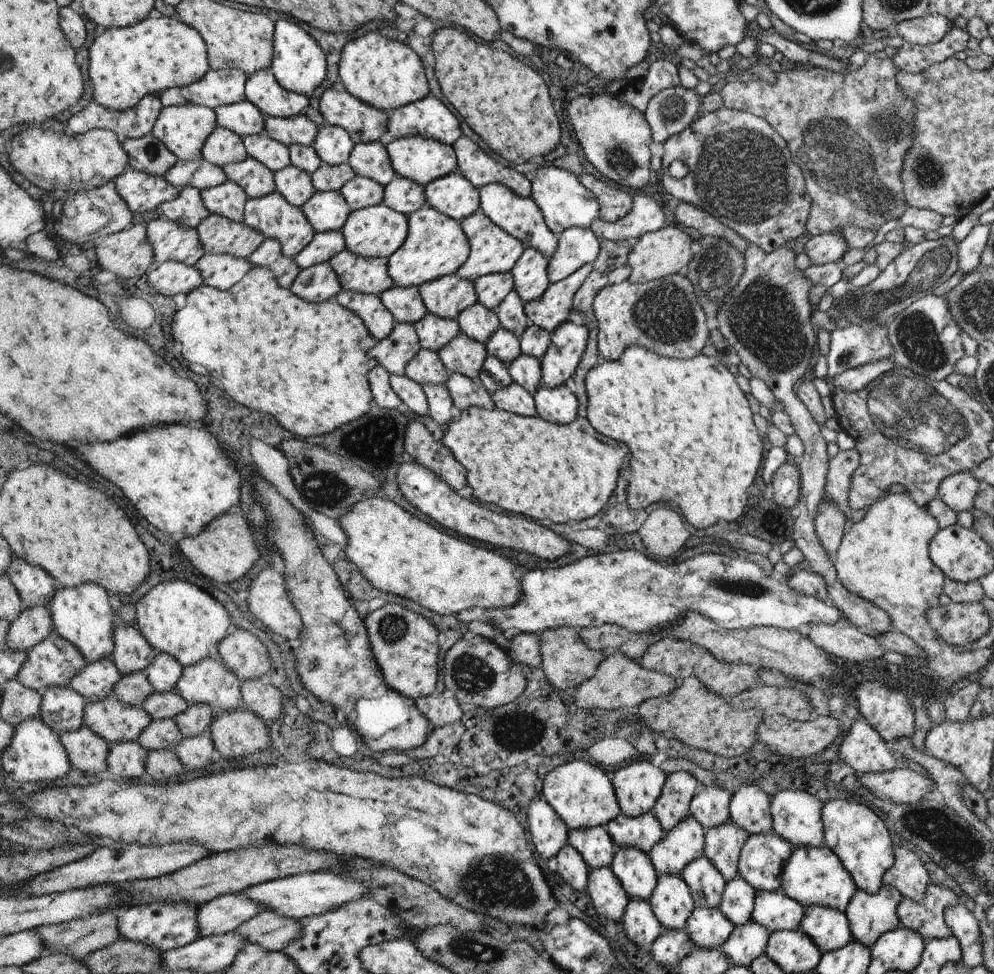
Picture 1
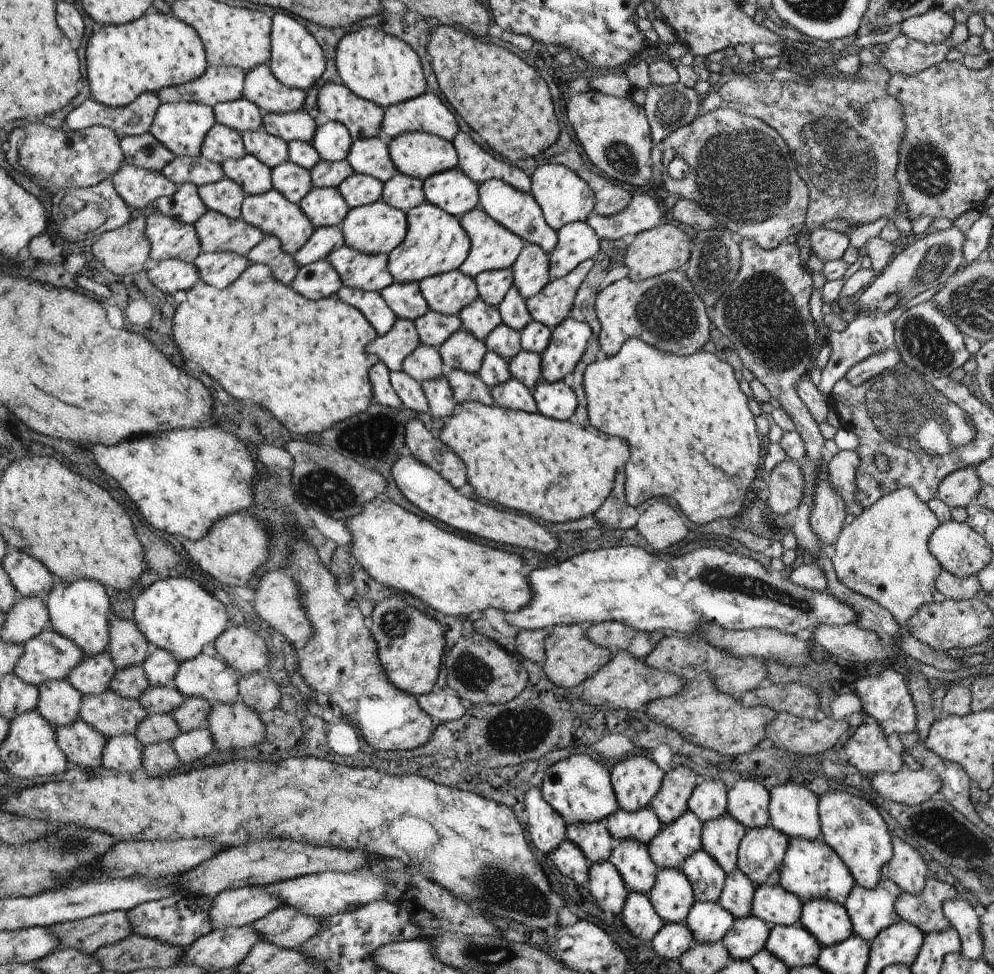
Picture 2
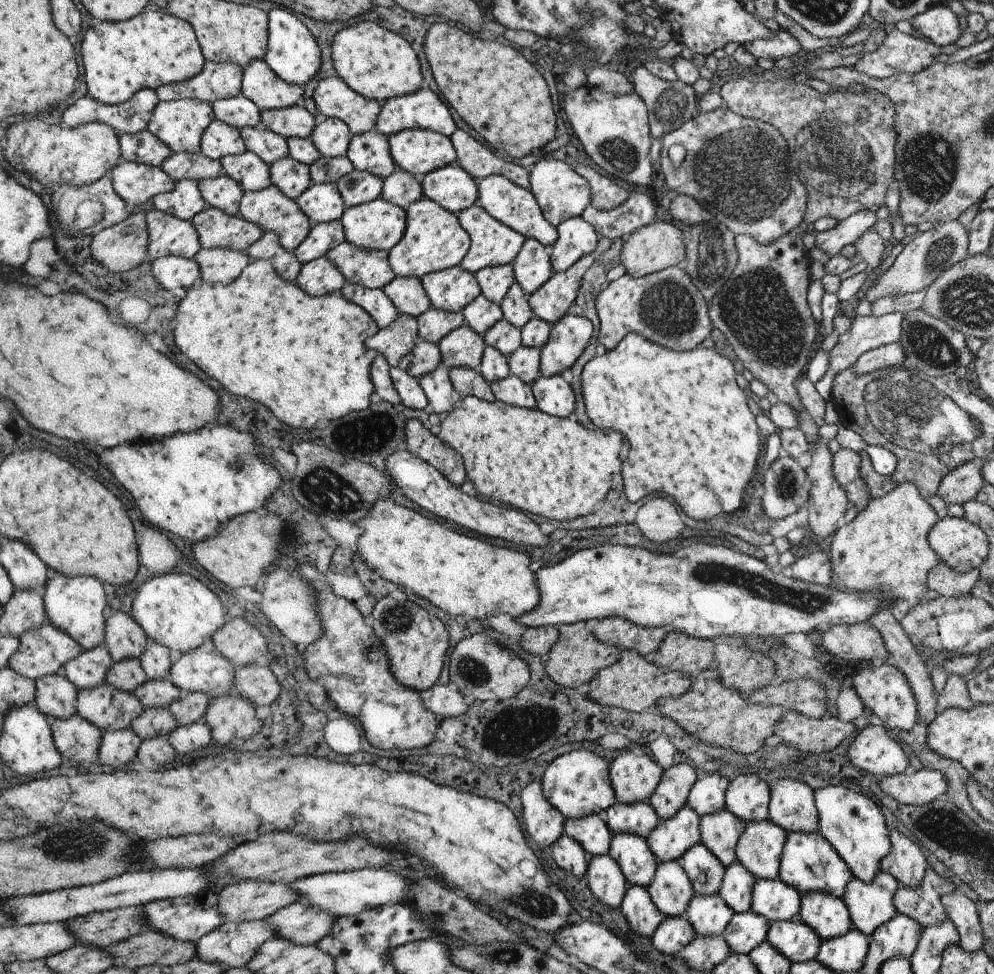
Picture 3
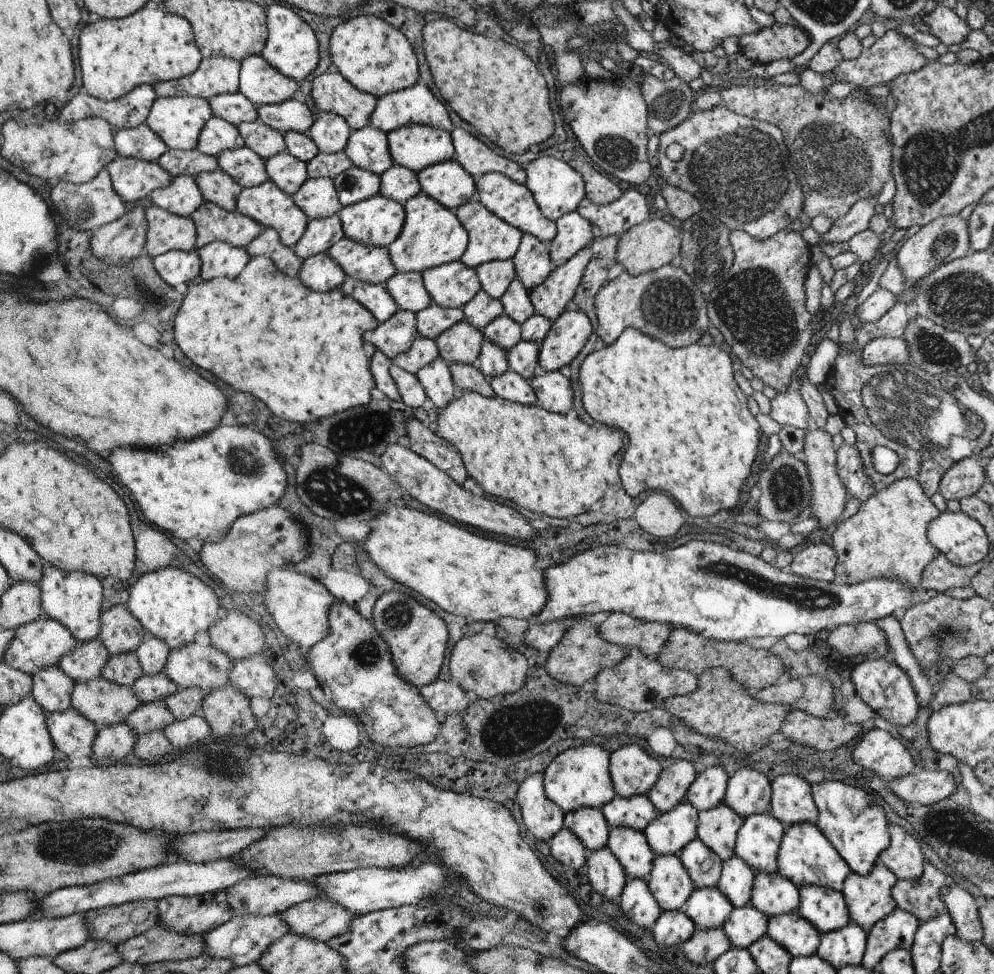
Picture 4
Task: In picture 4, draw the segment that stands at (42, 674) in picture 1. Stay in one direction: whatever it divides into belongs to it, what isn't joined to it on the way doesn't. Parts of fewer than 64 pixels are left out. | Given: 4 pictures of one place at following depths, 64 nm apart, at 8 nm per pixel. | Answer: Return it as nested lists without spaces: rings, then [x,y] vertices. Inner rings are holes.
[[[39,616],[31,624],[23,624],[23,626],[15,628],[13,640],[7,646],[7,650],[5,650],[5,654],[3,654],[1,660],[5,664],[9,664],[13,670],[21,670],[21,672],[25,672],[25,674],[31,676],[35,670],[57,666],[57,660],[61,656],[69,654],[75,646],[77,646],[77,642],[75,642],[73,634],[63,624],[59,624],[57,620],[51,620],[47,616]]]

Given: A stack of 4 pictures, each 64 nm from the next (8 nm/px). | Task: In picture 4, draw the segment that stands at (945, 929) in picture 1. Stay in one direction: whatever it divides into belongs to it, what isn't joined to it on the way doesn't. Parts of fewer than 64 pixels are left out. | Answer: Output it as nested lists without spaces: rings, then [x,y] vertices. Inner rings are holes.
[[[925,860],[923,874],[915,880],[897,880],[891,888],[891,898],[895,900],[897,908],[913,914],[921,924],[937,914],[947,912],[941,890],[953,884],[953,876],[939,872]]]

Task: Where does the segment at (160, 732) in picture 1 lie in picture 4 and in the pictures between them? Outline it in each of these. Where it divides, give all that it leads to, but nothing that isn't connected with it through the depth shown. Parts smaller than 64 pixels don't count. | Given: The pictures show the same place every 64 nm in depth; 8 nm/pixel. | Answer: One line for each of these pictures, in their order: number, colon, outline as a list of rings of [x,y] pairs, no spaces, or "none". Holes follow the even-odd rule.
2: [[[149,714],[133,732],[143,746],[171,742],[179,736],[179,726],[171,714]]]
3: [[[147,708],[131,722],[129,728],[141,740],[151,740],[153,736],[167,736],[177,726],[179,724],[177,724],[175,716],[167,708]]]
4: [[[163,700],[157,702],[145,702],[139,704],[127,718],[125,724],[131,726],[139,736],[147,734],[147,732],[157,732],[167,728],[173,722],[173,714],[171,710],[163,704]]]

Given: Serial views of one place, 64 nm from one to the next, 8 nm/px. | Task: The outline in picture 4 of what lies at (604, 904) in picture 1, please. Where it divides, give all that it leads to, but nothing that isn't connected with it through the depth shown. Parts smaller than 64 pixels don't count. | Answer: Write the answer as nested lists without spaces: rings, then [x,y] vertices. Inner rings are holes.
[[[605,846],[587,856],[587,880],[593,886],[593,892],[599,892],[607,900],[617,902],[625,890],[627,874],[617,856]]]

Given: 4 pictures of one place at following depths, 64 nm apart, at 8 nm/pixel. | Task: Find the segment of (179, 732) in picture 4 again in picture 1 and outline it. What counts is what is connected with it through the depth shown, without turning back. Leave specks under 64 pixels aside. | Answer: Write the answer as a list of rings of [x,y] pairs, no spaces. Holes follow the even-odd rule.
[[[201,732],[199,736],[193,736],[193,738],[183,738],[173,748],[173,752],[177,754],[177,758],[181,760],[185,770],[203,768],[203,766],[213,762],[213,760],[209,760],[213,746],[211,746],[211,738],[209,738],[207,732]]]

